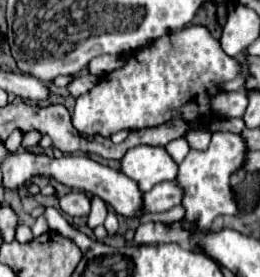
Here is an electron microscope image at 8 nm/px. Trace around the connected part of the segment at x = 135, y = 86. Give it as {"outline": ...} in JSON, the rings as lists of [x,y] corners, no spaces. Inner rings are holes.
{"outline":[[[189,25],[157,37],[151,45],[127,55],[123,67],[103,75],[91,91],[77,99],[73,127],[83,135],[111,137],[121,129],[137,131],[163,125],[173,119],[175,111],[171,109],[177,109],[181,111],[181,119],[191,123],[191,131],[185,137],[189,147],[205,151],[211,139],[211,99],[223,93],[223,83],[235,79],[239,73],[241,63],[221,49],[221,43],[205,25]]]}

